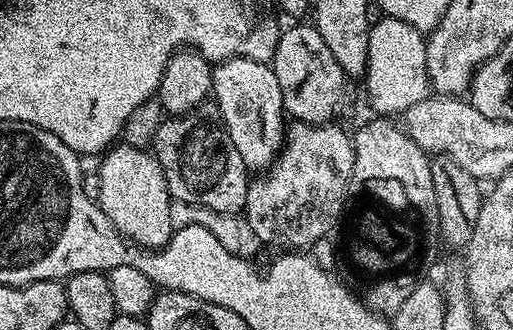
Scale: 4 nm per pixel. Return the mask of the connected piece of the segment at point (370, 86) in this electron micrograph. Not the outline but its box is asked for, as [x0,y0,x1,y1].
[364,16,432,116]

